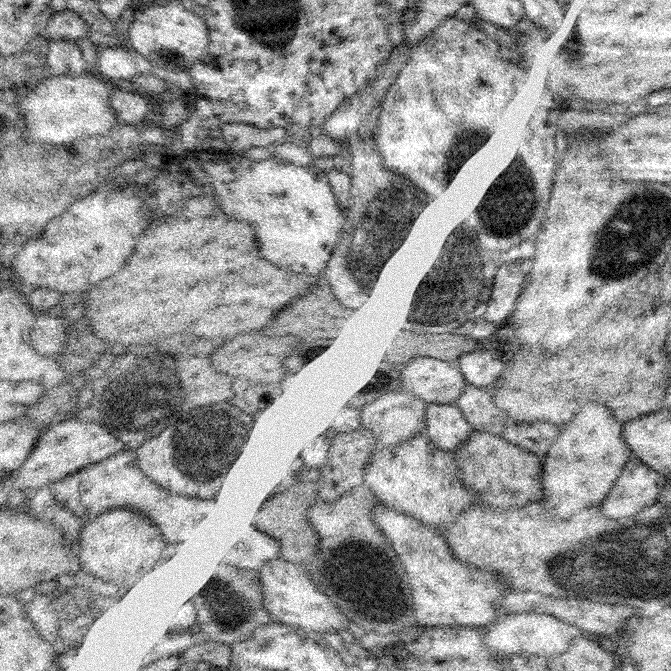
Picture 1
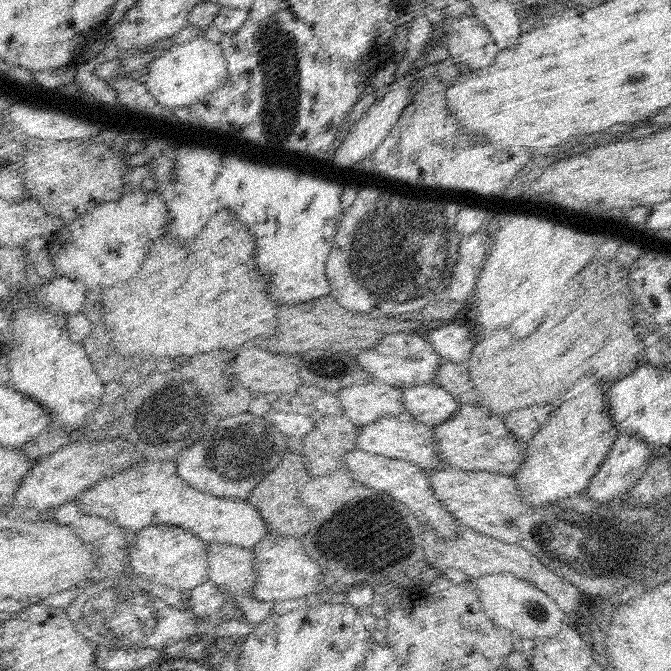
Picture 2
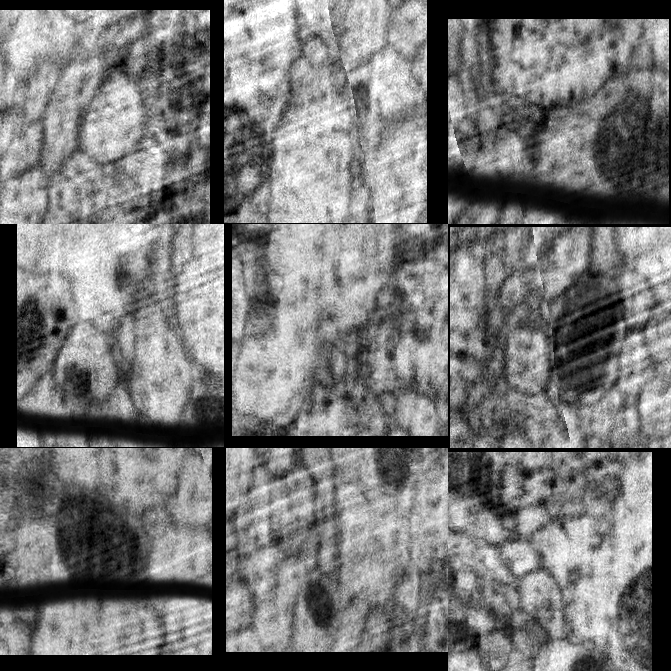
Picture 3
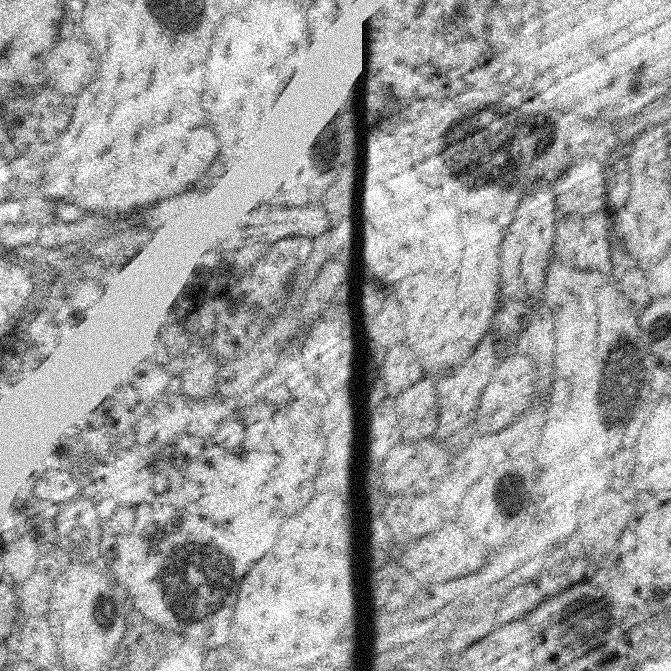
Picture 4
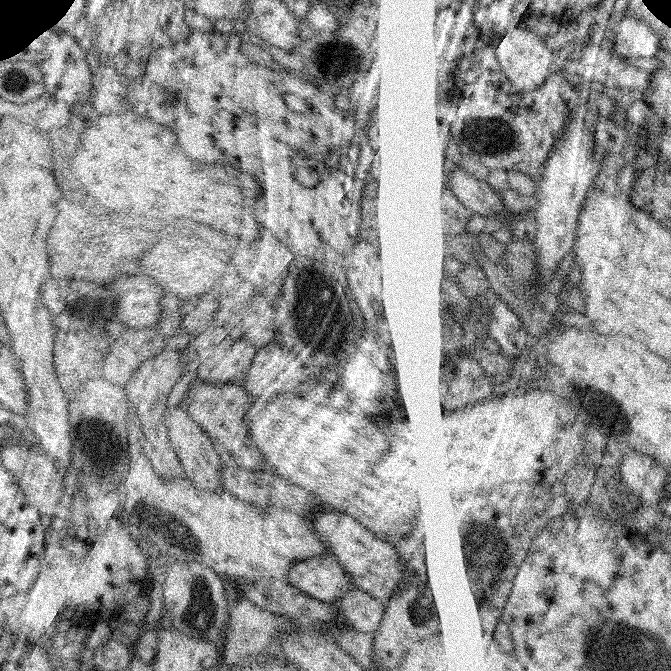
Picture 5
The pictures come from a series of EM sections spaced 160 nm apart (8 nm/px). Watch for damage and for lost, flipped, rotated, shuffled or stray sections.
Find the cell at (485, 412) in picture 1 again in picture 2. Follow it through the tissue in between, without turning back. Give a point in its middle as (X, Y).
(453, 377)

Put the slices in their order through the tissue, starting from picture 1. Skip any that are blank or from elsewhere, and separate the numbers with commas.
1, 2, 5, 4, 3

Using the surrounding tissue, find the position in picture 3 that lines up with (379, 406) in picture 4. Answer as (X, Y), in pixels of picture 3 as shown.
(626, 342)

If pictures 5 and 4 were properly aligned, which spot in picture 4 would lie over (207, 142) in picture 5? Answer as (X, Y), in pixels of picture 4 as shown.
(242, 529)

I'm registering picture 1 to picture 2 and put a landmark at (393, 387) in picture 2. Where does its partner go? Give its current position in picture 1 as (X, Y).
(396, 399)

